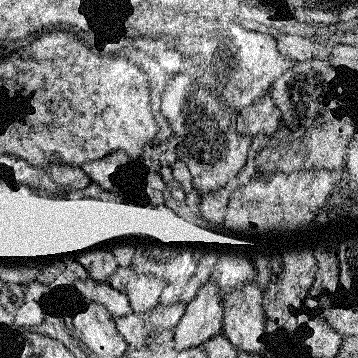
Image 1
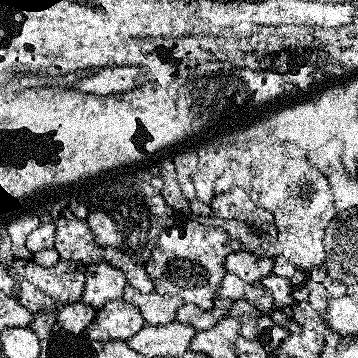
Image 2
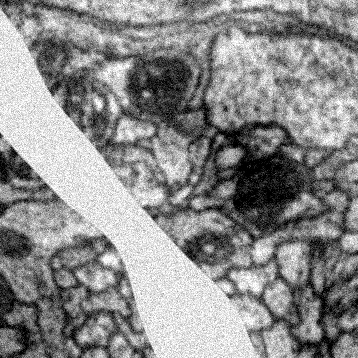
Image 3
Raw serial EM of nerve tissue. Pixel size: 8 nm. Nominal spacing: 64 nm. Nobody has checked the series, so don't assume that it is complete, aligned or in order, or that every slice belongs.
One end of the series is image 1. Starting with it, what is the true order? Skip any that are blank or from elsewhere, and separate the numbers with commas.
1, 3, 2

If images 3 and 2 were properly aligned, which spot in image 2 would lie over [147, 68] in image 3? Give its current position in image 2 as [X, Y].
[224, 81]

